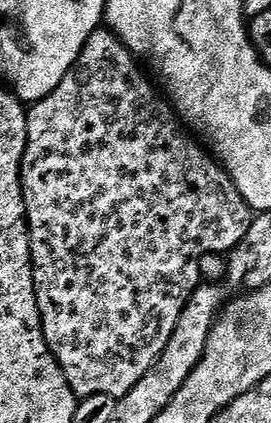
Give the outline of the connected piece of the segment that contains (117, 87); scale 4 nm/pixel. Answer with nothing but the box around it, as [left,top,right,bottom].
[22,27,252,399]

